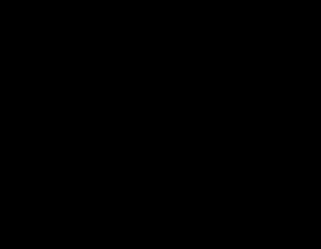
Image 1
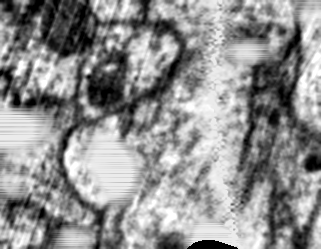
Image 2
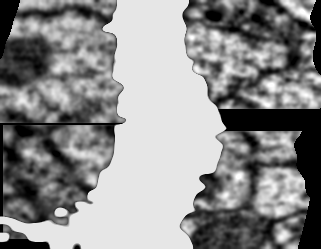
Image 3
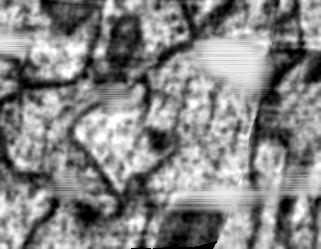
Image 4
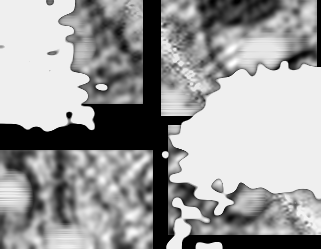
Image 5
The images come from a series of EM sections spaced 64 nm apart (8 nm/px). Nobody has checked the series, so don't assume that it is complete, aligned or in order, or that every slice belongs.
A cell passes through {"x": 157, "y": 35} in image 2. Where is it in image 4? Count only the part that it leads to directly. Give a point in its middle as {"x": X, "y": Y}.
{"x": 139, "y": 27}

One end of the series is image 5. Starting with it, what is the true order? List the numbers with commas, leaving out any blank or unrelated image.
5, 4, 3, 2

